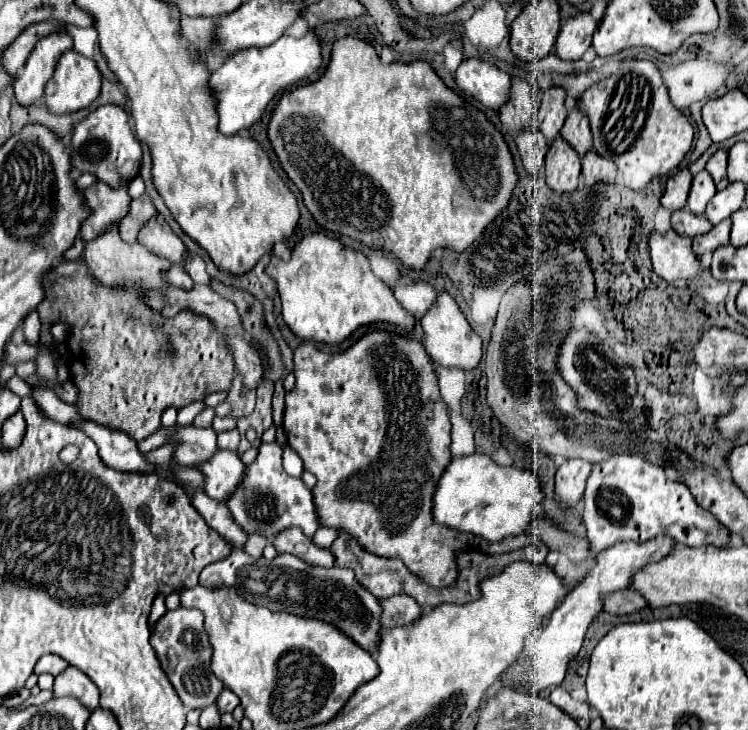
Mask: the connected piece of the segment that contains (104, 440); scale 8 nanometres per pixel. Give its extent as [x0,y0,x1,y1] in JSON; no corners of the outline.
[72,418,158,472]

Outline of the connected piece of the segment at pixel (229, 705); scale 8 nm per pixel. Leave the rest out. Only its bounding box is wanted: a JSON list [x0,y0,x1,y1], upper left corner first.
[216,688,240,714]

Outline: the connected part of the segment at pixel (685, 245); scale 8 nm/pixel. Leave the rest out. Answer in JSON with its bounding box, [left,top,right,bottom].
[650,230,704,284]

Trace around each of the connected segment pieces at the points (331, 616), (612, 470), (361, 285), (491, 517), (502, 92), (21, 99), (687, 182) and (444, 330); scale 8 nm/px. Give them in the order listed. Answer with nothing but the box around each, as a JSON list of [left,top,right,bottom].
[[200,548,380,654],[584,453,730,552],[264,232,414,344],[434,454,544,542],[454,58,510,108],[14,32,72,106],[662,170,692,210],[420,292,482,370]]

